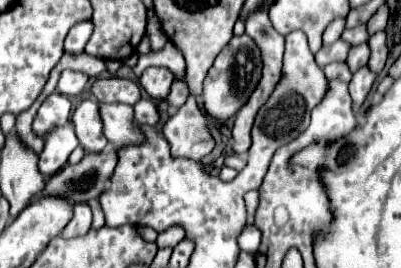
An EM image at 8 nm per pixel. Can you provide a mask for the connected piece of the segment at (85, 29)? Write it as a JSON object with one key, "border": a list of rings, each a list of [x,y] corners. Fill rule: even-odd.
{"border":[[[91,21],[75,25],[69,31],[69,35],[65,37],[65,45],[63,45],[65,53],[67,55],[81,55],[83,49],[85,49],[85,45],[87,45],[87,41],[89,41],[89,37],[91,37],[91,31],[93,31]]]}

